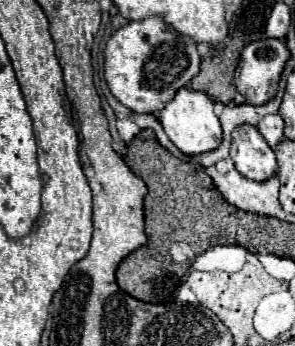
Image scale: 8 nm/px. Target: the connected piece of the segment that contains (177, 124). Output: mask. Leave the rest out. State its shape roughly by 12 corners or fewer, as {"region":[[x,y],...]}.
{"region":[[188,86],[158,112],[190,156],[218,148],[212,98]]}

